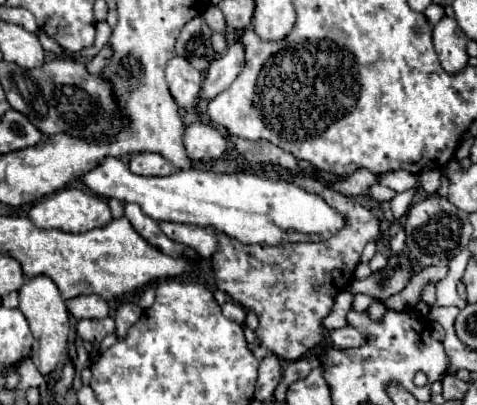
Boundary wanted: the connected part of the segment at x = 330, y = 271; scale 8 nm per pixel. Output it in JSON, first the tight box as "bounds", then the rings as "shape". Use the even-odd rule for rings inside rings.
{"bounds":[212,175,380,361],"shape":[[[288,175],[284,179],[322,195],[346,217],[346,227],[332,239],[320,243],[284,243],[278,247],[242,245],[236,239],[220,235],[220,251],[216,251],[212,263],[218,289],[260,317],[256,329],[260,343],[280,359],[292,361],[320,343],[322,317],[326,317],[332,307],[332,295],[348,287],[354,277],[352,273],[360,263],[360,253],[368,241],[378,237],[380,223],[360,203],[322,185],[316,177]]]}

